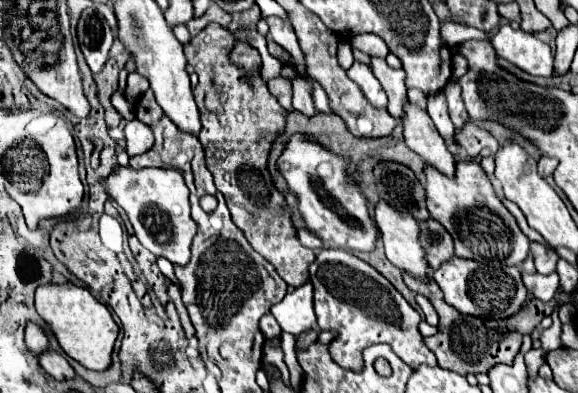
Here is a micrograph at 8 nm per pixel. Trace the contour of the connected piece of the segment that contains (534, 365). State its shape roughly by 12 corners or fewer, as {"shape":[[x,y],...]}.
{"shape":[[532,348],[524,359],[529,376],[546,362],[542,348]]}

